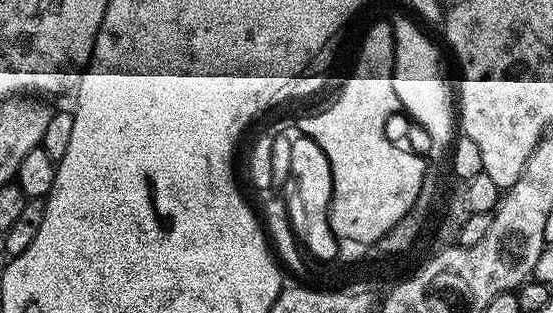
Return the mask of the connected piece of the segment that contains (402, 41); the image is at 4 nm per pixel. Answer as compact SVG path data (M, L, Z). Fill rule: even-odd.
M405 16L392 17L391 23L396 44L392 86L401 108L413 116L429 138L428 159L440 161L441 157L448 155L457 132L454 91L452 94L451 86L441 70L439 52L434 44Z

